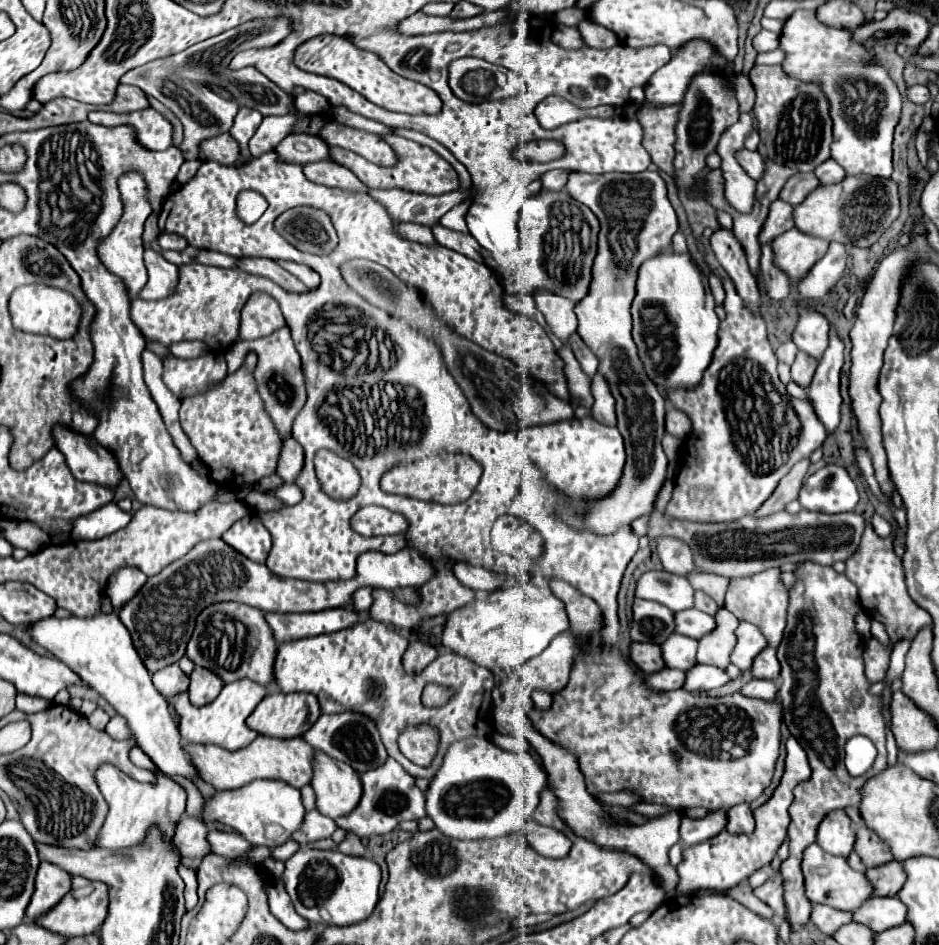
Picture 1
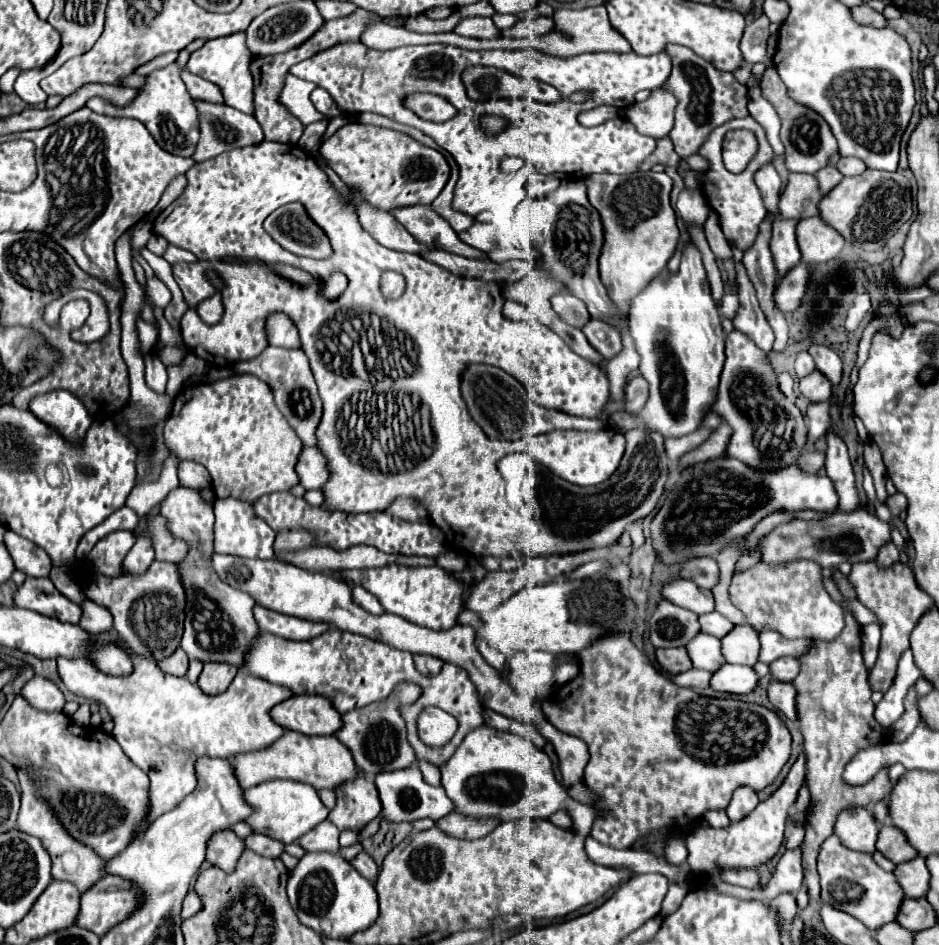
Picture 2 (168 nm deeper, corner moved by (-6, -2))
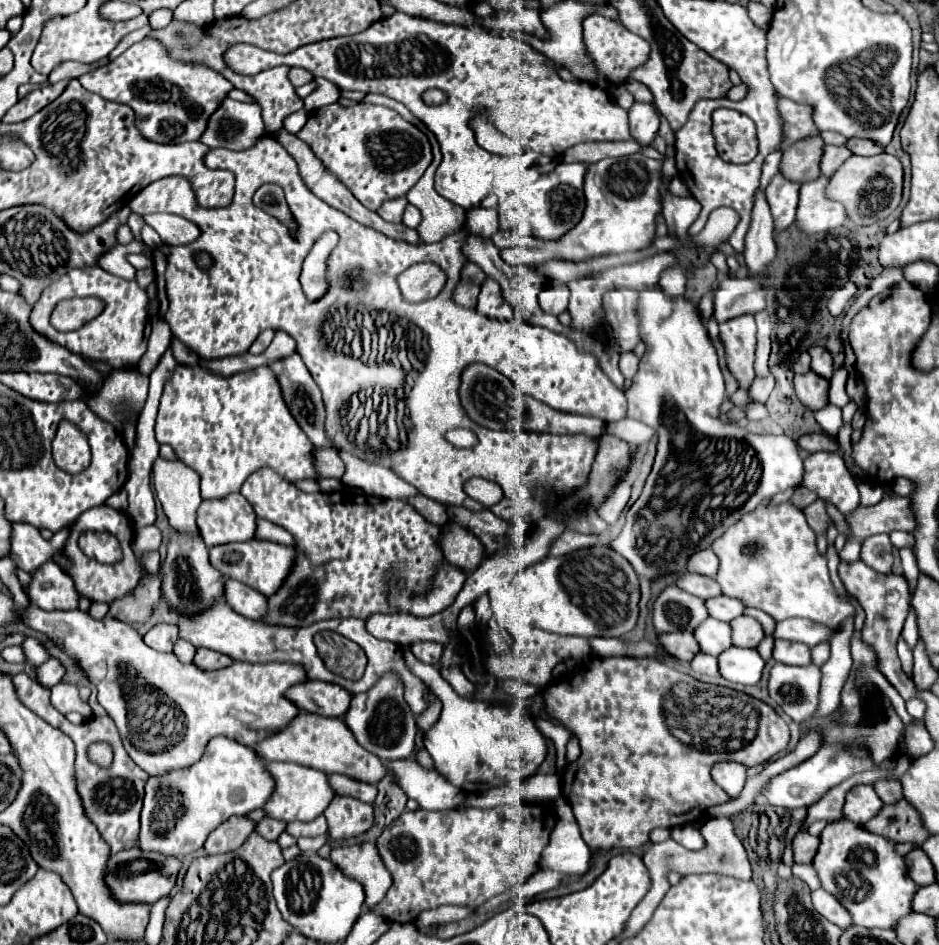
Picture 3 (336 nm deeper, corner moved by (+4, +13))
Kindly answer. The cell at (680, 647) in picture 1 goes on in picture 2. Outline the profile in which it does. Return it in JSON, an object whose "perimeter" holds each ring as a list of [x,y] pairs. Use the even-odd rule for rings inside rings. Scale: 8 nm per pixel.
{"perimeter":[[[700,632],[700,636],[696,636],[696,640],[692,640],[692,644],[688,644],[686,648],[688,648],[688,654],[692,656],[694,668],[716,672],[726,662],[722,656],[720,638],[716,636]]]}

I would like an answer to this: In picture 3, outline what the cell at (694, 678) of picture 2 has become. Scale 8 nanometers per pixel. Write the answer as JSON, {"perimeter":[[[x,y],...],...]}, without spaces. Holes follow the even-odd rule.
{"perimeter":[[[698,653],[698,657],[694,657],[694,661],[690,661],[692,671],[694,673],[702,673],[702,675],[718,675],[718,661],[712,655],[706,653]]]}

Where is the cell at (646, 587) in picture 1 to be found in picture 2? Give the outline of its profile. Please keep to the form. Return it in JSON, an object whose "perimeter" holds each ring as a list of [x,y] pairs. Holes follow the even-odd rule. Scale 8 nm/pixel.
{"perimeter":[[[678,578],[678,580],[672,580],[672,582],[664,584],[662,596],[672,600],[676,606],[688,608],[690,612],[694,612],[698,616],[708,614],[708,612],[714,610],[714,596],[712,596],[712,592],[698,588],[692,580]]]}

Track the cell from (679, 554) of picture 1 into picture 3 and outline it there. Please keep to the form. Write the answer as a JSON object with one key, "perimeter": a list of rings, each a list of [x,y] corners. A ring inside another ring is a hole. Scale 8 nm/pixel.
{"perimeter":[[[702,549],[698,553],[694,553],[686,565],[686,569],[690,573],[698,573],[698,575],[706,575],[706,577],[714,577],[718,571],[718,557],[714,555],[712,549]]]}

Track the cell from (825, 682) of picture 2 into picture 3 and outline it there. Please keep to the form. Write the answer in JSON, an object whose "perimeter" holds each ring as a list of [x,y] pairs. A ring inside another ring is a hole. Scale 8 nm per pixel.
{"perimeter":[[[818,643],[812,647],[812,665],[824,665],[830,655],[830,643]]]}

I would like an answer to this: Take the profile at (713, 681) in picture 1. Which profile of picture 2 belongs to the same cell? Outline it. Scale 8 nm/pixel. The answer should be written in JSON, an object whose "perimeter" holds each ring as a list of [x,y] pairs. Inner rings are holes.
{"perimeter":[[[724,664],[718,672],[712,676],[712,688],[718,692],[730,692],[730,694],[748,694],[756,688],[758,674],[750,666],[736,666],[736,664]]]}

